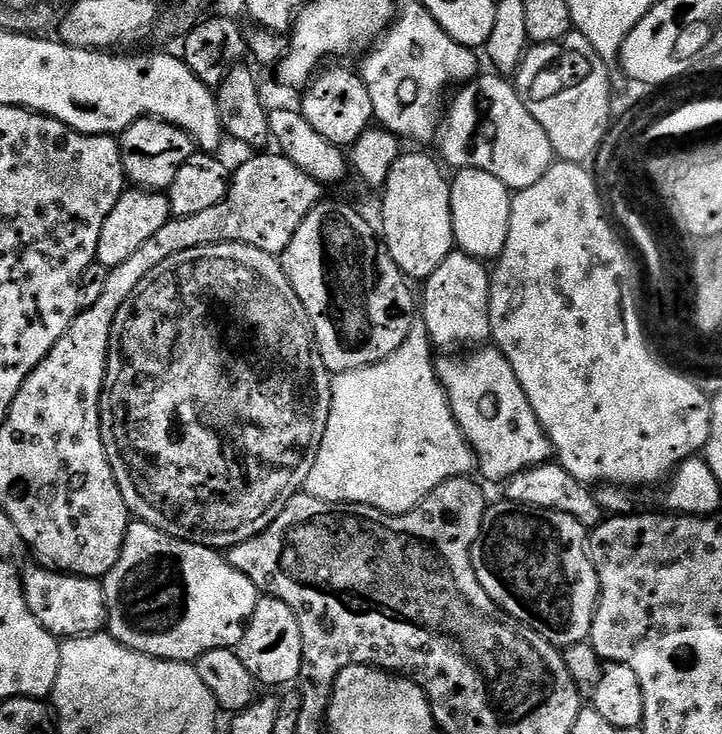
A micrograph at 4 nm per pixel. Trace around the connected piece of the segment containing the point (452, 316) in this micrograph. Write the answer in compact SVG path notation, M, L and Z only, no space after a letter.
M454 250L442 262L442 266L438 266L438 270L434 270L434 274L430 274L428 279L423 281L424 297L418 300L418 316L422 319L422 327L428 331L428 338L432 341L437 349L440 348L456 348L459 344L476 344L472 346L480 346L483 340L489 339L488 331L488 285L490 283L490 272L481 261L467 256L466 253Z

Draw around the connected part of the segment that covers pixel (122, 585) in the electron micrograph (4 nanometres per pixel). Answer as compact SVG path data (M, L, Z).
M132 522L124 533L118 562L103 577L104 605L108 611L106 632L122 647L155 660L194 662L202 654L219 648L235 649L258 599L256 587L228 565L217 549L191 544L162 534L149 524Z

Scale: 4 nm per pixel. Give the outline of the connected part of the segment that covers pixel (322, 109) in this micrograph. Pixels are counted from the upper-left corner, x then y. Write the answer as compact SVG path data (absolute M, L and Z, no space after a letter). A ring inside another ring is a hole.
M332 68L329 72L323 72L313 75L310 83L303 89L304 101L298 105L298 111L315 134L344 150L355 144L364 132L369 131L373 123L370 94L366 90L364 79L355 71Z

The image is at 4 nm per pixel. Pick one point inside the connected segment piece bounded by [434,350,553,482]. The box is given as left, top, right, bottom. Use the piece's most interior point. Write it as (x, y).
(495, 418)

